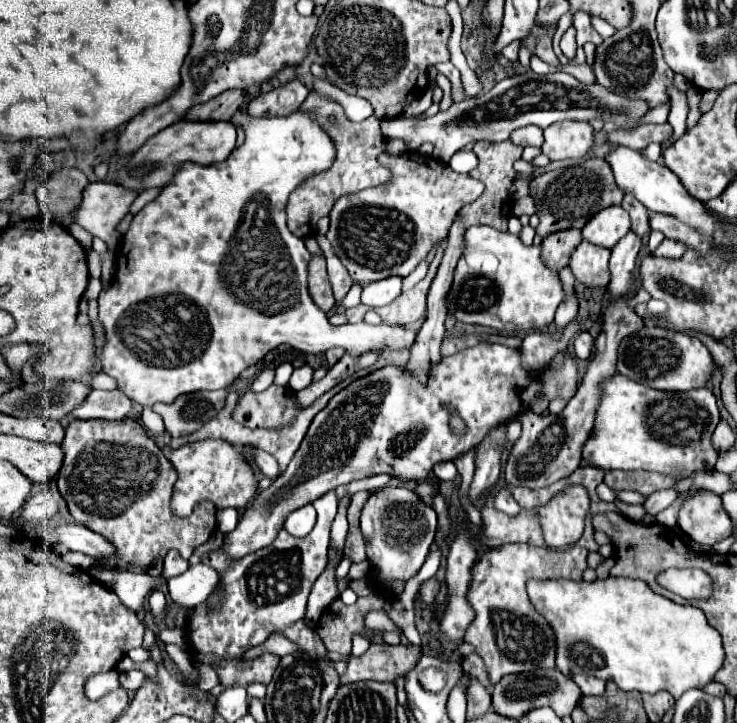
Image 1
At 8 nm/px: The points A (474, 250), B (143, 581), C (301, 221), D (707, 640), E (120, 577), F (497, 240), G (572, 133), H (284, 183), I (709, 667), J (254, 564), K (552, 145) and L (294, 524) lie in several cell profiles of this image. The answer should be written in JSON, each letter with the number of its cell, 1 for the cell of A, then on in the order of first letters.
{"A":1,"B":2,"C":3,"D":4,"E":2,"F":1,"G":5,"H":6,"I":4,"J":7,"K":5,"L":8}

